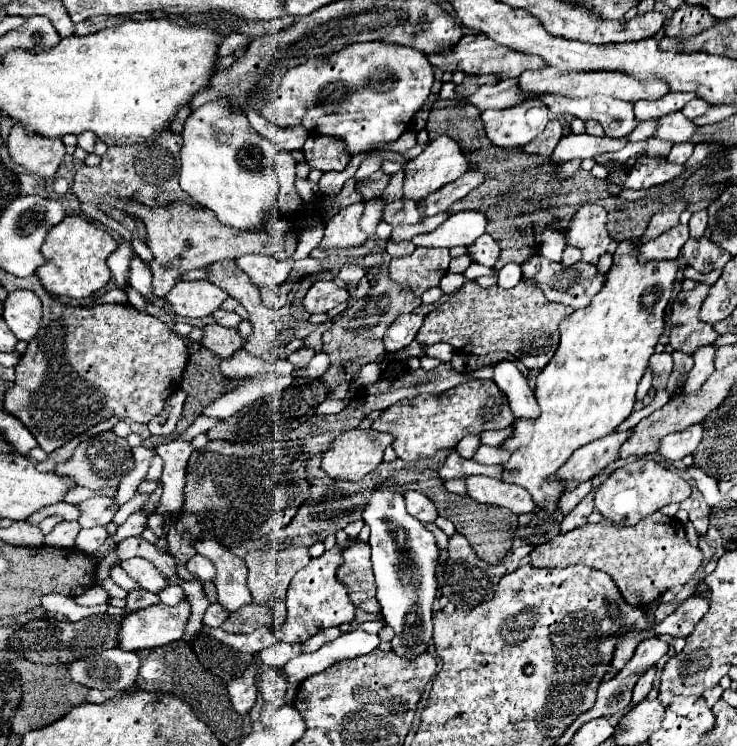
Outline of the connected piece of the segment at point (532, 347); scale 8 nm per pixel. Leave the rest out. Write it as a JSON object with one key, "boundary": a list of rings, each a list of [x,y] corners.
{"boundary":[[[466,281],[450,299],[440,303],[436,309],[432,309],[426,317],[424,323],[416,335],[416,341],[420,345],[434,345],[434,343],[448,343],[452,345],[458,353],[472,353],[472,355],[488,355],[492,351],[508,351],[514,355],[518,361],[522,361],[528,369],[544,369],[546,363],[554,357],[560,341],[560,331],[558,325],[564,317],[568,317],[574,309],[566,307],[562,303],[550,303],[538,287],[532,283],[520,281],[512,289],[502,289],[500,285],[492,287],[480,287],[476,281]]]}

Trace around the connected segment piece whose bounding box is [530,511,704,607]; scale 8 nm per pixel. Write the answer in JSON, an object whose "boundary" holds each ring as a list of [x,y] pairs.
{"boundary":[[[660,511],[632,527],[614,525],[610,519],[604,519],[596,525],[590,523],[580,527],[580,531],[558,535],[556,539],[536,547],[530,557],[534,567],[552,569],[582,563],[604,571],[614,579],[618,589],[622,589],[622,597],[634,607],[646,607],[664,591],[676,585],[686,585],[704,559],[702,551],[688,543],[684,525],[676,517],[666,517]]]}

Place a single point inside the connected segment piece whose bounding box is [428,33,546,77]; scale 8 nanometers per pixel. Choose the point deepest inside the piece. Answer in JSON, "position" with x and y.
{"position":[476,54]}

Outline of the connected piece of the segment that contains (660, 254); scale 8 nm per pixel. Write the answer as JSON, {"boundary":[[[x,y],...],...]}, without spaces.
{"boundary":[[[678,225],[666,233],[662,233],[660,237],[640,245],[638,259],[640,259],[640,263],[676,259],[680,255],[682,245],[686,243],[686,239],[688,239],[688,225]]]}

